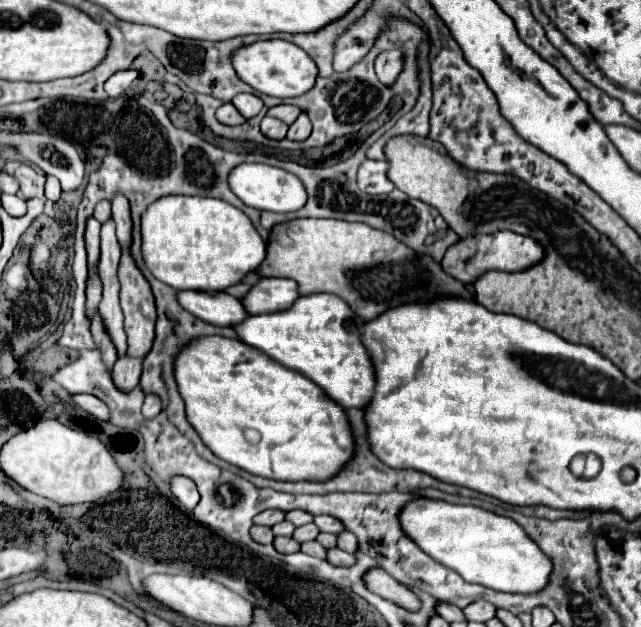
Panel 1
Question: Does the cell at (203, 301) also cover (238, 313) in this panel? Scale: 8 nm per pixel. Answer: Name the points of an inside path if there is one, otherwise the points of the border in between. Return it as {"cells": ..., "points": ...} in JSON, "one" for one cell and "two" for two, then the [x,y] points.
{"cells":"one","points":[[225,305]]}

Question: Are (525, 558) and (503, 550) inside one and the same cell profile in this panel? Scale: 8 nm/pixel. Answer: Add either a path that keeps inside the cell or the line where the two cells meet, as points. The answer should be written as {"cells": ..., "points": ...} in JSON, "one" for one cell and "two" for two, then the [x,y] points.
{"cells":"one","points":[[514,557]]}

